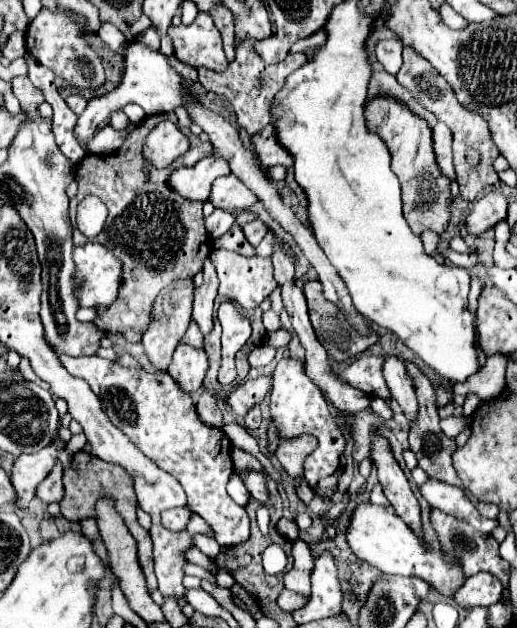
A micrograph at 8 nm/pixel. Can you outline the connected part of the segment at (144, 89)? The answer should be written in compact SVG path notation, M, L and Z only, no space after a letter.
M135 41L127 47L127 53L125 53L125 77L123 77L123 81L111 93L95 97L87 103L87 109L77 119L75 139L77 139L77 143L87 143L95 135L97 127L101 123L105 123L113 111L123 109L127 103L141 105L147 115L159 115L159 113L173 113L177 107L183 107L191 97L197 99L197 93L191 87L187 87L185 79L171 67L169 57L157 49L151 49L151 47Z

